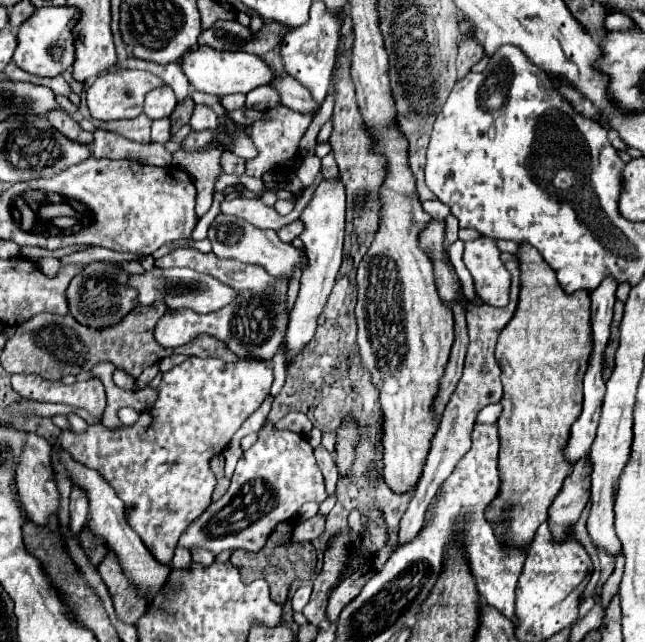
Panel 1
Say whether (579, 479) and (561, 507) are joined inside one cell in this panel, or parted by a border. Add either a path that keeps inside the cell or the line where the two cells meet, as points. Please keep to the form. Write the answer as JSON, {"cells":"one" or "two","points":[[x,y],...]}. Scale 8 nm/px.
{"cells":"one","points":[[569,495]]}

